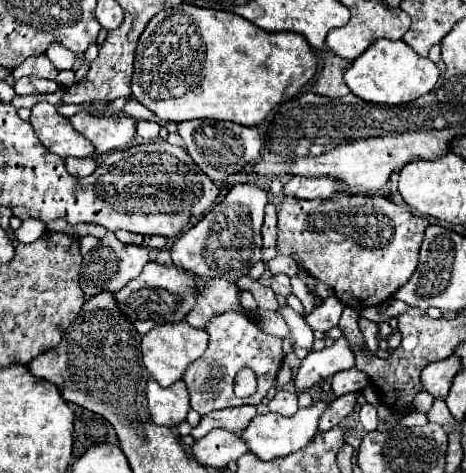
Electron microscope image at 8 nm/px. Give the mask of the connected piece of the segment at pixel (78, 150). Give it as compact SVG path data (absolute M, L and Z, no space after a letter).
M37 103L31 109L29 123L33 125L35 135L39 137L41 145L45 145L51 153L59 157L89 157L91 145L67 125L67 119L57 113L57 109L49 103Z

